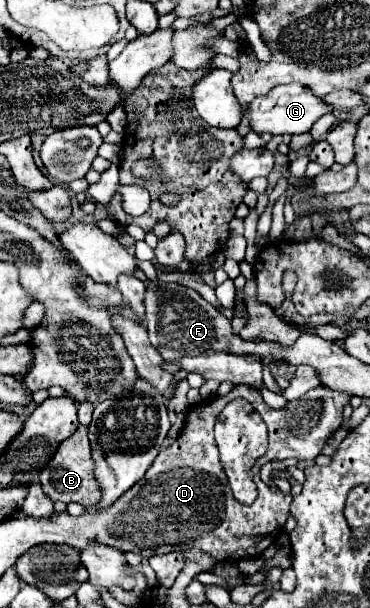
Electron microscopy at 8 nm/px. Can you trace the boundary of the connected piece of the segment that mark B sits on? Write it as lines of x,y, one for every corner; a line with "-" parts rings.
78,427
72,437
60,443
56,455
52,457
52,463
40,473
40,483
44,493
52,501
62,503
82,503
84,507
92,507
100,499
100,489
96,487
96,481
92,479
92,461
90,461
90,443
88,443
88,429

